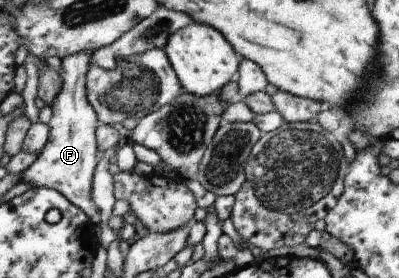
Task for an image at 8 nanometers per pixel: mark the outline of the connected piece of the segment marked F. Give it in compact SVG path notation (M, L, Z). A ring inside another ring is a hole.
M84 51L61 60L59 73L63 78L63 89L51 106L53 116L49 122L50 140L36 162L23 172L21 181L29 182L34 187L59 190L70 202L84 210L92 222L100 225L100 209L93 199L93 180L98 166L97 130L102 122L87 97L87 72L95 52Z

